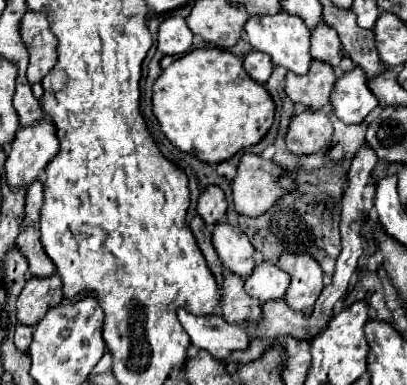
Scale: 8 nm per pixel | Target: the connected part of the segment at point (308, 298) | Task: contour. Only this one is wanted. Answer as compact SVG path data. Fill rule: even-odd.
M283 253L279 267L289 273L291 283L285 293L285 301L291 309L311 313L311 305L317 301L323 291L323 269L321 265L307 255L289 255Z

